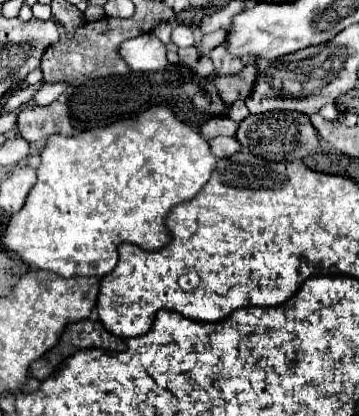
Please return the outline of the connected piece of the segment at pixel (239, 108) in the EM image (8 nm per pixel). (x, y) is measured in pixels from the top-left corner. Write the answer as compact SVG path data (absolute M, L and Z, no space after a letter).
M239 99L239 101L235 101L231 107L229 107L229 113L227 113L233 121L237 121L237 123L241 123L247 115L249 115L249 109L247 109L247 105L245 105L245 101L243 99Z

